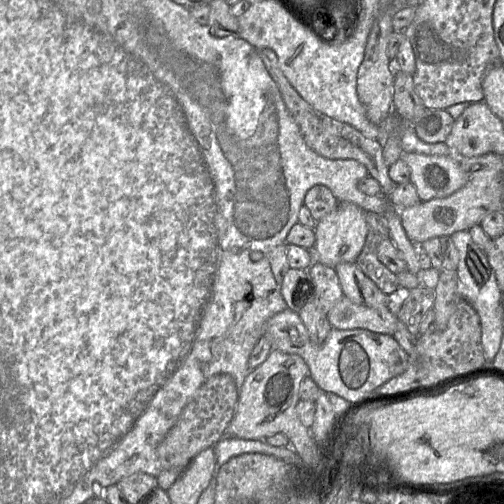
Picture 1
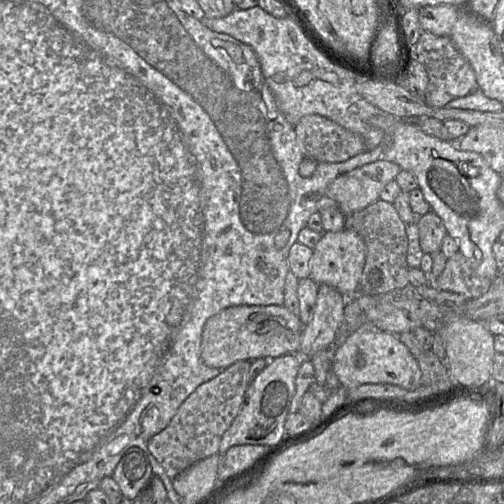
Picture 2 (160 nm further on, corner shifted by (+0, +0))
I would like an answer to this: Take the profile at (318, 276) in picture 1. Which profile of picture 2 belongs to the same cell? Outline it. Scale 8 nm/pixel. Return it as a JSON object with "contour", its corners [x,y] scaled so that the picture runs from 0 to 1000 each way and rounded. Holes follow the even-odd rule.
{"contour":[[[647,563],[631,567],[621,629],[603,647],[597,663],[591,704],[599,712],[613,712],[625,700],[661,685],[683,631],[687,599],[688,591],[665,571]]]}

